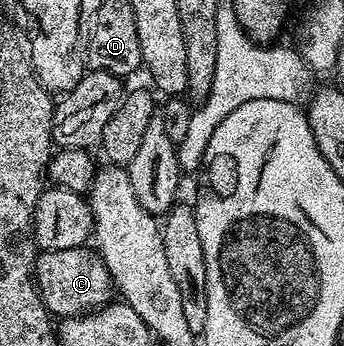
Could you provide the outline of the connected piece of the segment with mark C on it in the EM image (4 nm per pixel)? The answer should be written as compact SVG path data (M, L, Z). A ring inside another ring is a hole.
M87 246L40 251L34 264L34 278L46 309L56 317L87 315L89 311L98 311L114 295L112 278L102 257Z

